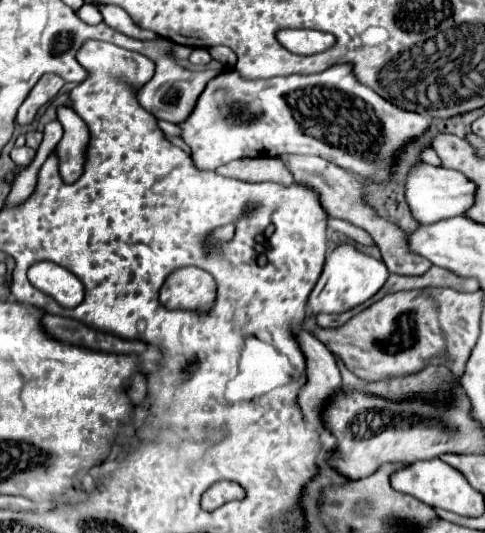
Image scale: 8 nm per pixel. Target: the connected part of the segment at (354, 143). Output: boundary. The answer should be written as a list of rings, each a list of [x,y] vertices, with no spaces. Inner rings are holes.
[[[350,65],[330,67],[314,75],[286,75],[272,79],[242,79],[236,69],[226,69],[216,75],[196,101],[192,115],[180,123],[182,141],[190,147],[198,169],[214,171],[242,157],[278,157],[278,155],[316,155],[352,171],[360,179],[376,179],[388,183],[396,165],[396,155],[410,141],[422,137],[432,119],[394,107],[370,87],[356,81]]]

